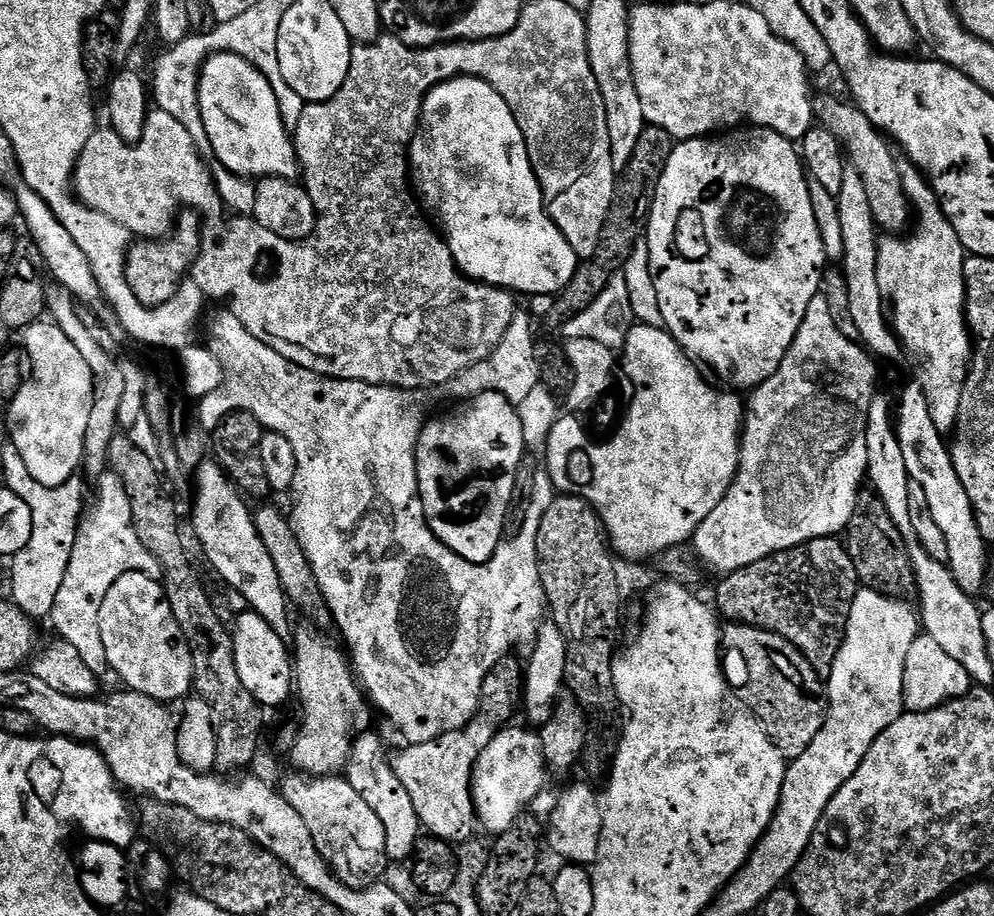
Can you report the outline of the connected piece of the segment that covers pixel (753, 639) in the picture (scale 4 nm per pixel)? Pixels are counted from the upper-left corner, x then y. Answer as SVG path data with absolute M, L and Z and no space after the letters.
M725 623L722 648L727 656L722 668L724 676L729 684L739 685L740 671L744 668L743 699L750 705L762 730L766 730L770 742L774 742L789 761L806 754L828 711L826 684L820 673L812 669L808 659L786 638L749 624Z

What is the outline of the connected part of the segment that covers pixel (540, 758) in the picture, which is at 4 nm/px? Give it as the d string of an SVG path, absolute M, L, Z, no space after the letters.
M505 726L482 750L472 771L472 801L475 803L477 821L481 829L499 834L516 827L524 812L540 796L550 773L539 735L531 727Z

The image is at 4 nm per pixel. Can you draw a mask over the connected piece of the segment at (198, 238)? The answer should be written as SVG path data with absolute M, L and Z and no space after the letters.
M185 211L171 233L154 240L141 239L133 243L128 250L126 276L130 290L142 302L145 308L156 308L159 304L170 302L180 288L180 283L192 271L192 263L200 252L202 243L202 217L199 212Z

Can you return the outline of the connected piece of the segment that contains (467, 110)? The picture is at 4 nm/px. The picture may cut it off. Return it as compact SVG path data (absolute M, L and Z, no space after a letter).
M455 76L453 80L447 80L431 88L428 91L428 97L424 99L423 106L420 107L420 127L416 129L412 145L408 147L408 167L415 195L422 201L425 209L433 208L436 211L436 216L440 219L441 224L439 227L442 229L444 239L448 242L448 249L454 258L456 267L468 279L489 284L495 288L507 288L513 294L525 292L528 296L553 295L552 297L555 297L571 284L574 274L578 270L578 257L574 254L570 242L566 242L562 230L558 230L556 223L548 217L548 207L544 205L544 195L540 189L540 183L530 166L530 158L526 150L526 142L522 138L522 130L518 130L518 122L514 118L510 106L506 106L502 94L498 94L498 90L494 90L494 86L473 76Z

